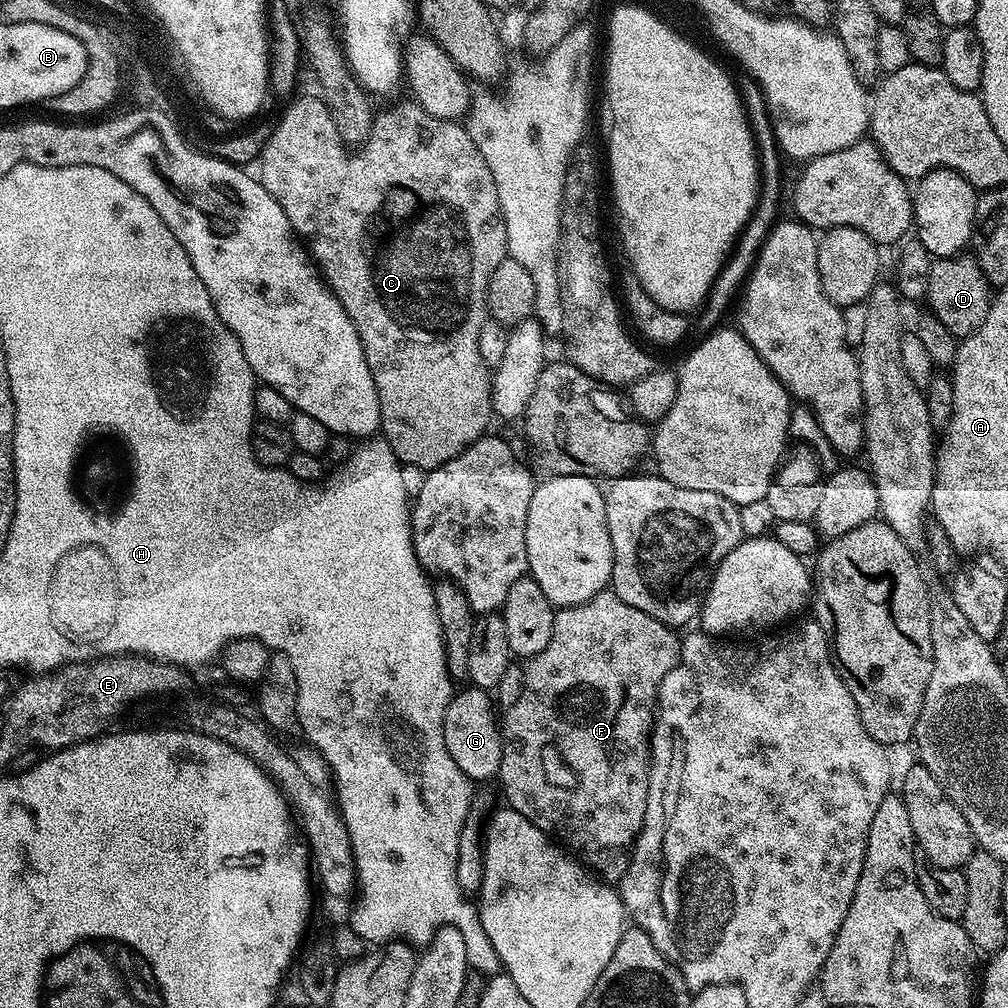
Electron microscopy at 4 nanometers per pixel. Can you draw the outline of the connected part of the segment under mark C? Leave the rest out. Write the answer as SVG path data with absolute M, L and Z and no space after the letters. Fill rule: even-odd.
M308 96L305 100L293 99L284 117L271 129L268 145L264 147L262 165L264 176L262 183L266 191L277 200L292 223L292 231L310 249L310 256L318 265L332 293L342 302L350 322L356 328L358 338L362 342L362 350L366 354L366 362L370 366L370 374L374 378L374 386L380 403L380 432L392 453L401 465L412 468L431 470L450 462L458 454L462 454L475 440L489 431L488 423L494 420L492 411L492 381L490 365L478 351L478 334L484 321L489 319L488 287L494 270L498 270L498 262L508 256L508 239L504 215L500 209L498 190L494 182L494 174L490 174L488 160L482 158L478 146L468 133L463 123L454 120L434 118L422 110L422 106L409 102L401 106L397 112L384 112L372 122L372 134L359 150L349 151L344 144L330 136L328 105L323 99Z

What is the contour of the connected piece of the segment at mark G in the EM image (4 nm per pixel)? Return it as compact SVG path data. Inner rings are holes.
M464 686L453 695L444 715L444 741L450 758L458 762L458 770L473 782L488 780L497 775L504 757L502 724L498 719L498 708L493 697L483 688ZM497 712L497 716L496 716Z

